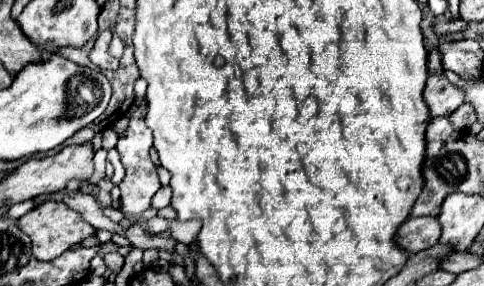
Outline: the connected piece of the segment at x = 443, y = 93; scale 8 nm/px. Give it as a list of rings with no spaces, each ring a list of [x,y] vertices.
[[[437,73],[427,79],[423,97],[425,103],[429,105],[431,117],[439,117],[439,115],[451,115],[465,101],[465,91],[449,83],[443,73]]]

